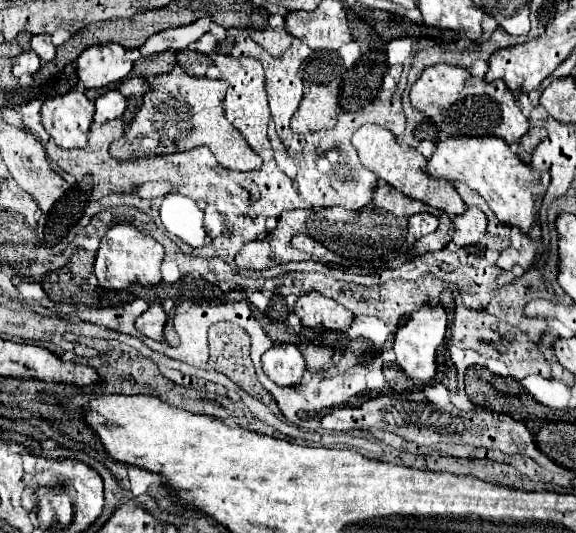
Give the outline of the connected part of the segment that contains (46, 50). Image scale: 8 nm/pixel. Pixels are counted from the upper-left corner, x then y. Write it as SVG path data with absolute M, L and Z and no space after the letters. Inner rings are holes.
M49 34L33 36L31 48L33 48L33 52L37 52L37 56L41 56L43 62L51 62L55 58L55 46L53 46Z

